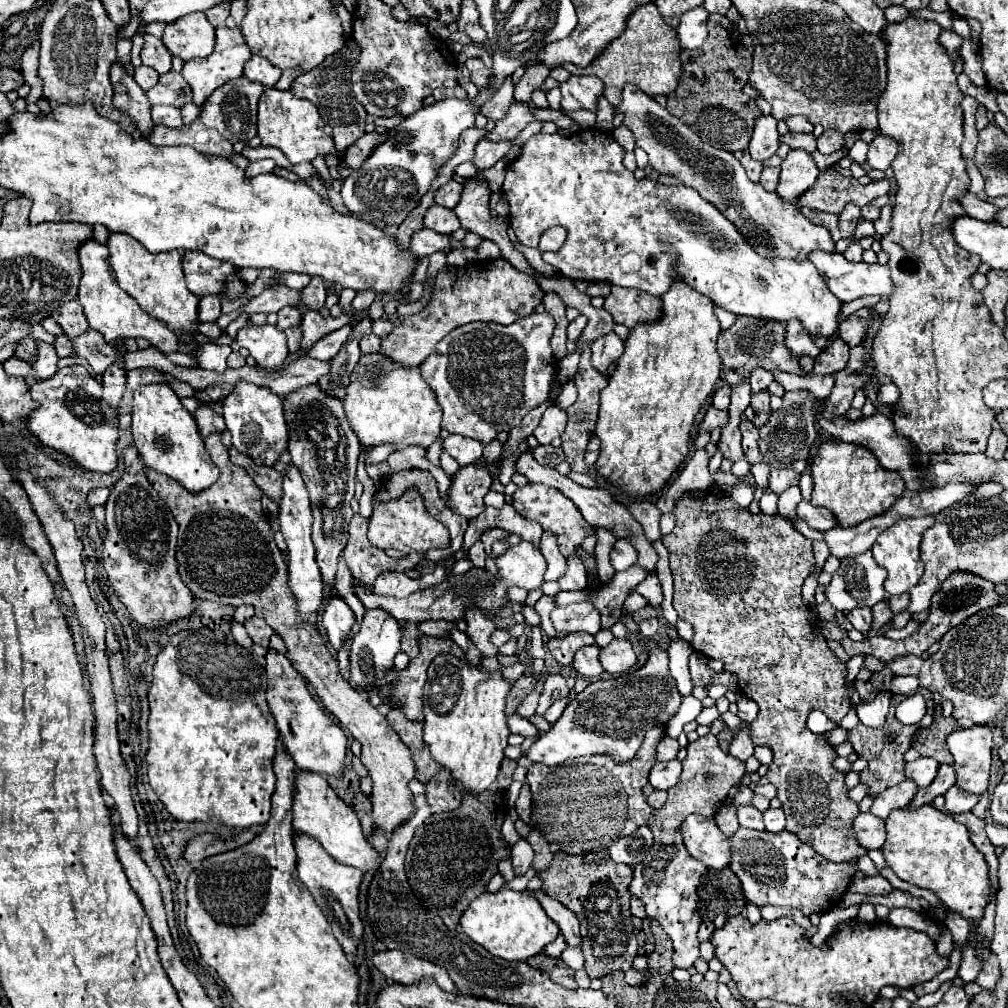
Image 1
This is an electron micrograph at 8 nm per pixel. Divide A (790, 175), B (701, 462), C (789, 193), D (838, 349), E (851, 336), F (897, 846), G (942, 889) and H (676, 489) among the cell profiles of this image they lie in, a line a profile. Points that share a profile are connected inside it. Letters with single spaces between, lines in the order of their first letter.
A C
B H
D
E
F G

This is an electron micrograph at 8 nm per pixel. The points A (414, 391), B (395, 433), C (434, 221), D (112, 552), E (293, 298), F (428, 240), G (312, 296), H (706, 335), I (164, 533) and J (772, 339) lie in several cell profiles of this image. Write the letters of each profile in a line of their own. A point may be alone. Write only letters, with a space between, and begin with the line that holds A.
A B
C
D I
E
F
G
H
J

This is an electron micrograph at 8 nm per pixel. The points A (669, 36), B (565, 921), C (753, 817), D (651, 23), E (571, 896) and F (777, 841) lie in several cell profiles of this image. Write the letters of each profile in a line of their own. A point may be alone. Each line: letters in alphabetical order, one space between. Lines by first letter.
A D
B
C
E
F

